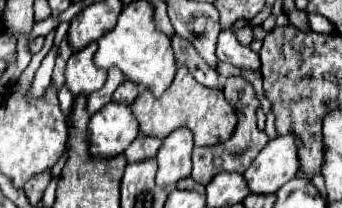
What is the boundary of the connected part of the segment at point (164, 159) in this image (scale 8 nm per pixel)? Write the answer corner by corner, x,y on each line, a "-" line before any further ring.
186,127
174,129
158,149
158,175
156,183
172,191
176,187
176,181
190,175
192,169
192,133

